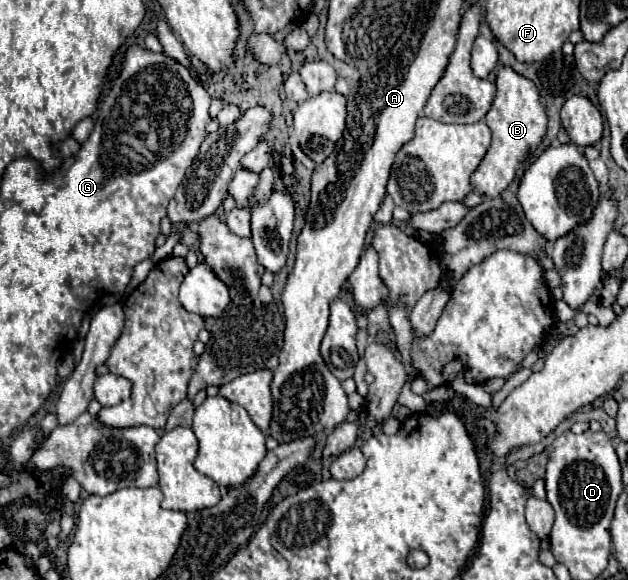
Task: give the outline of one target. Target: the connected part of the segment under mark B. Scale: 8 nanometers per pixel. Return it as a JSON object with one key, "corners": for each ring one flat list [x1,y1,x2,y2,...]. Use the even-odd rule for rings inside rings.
{"corners":[[500,65,496,87,494,103,484,117,484,123,492,129,492,145,470,177,472,189,484,197,498,197,514,181,528,153,536,149,546,135,546,111,540,105,538,89,530,79,514,73,510,67]]}

